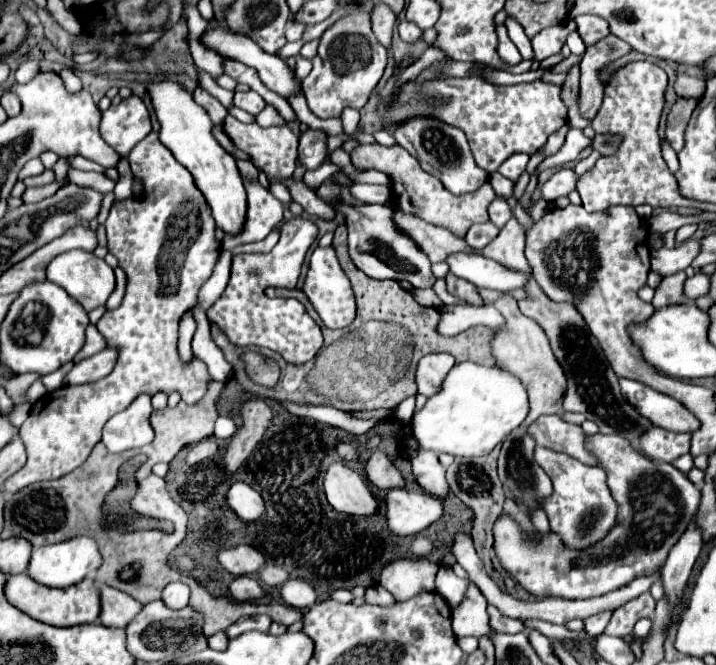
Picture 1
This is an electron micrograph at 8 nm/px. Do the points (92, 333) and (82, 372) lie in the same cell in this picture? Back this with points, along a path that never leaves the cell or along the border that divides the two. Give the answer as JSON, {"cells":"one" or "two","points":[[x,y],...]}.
{"cells":"two","points":[[75,363],[90,358],[90,356],[94,356],[94,354],[98,354],[98,352],[108,347]]}

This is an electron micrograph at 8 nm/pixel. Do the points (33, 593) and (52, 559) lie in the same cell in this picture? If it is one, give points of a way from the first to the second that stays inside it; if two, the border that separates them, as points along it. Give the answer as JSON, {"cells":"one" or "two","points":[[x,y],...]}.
{"cells":"two","points":[[25,573],[34,582],[42,586],[48,586],[48,588],[57,589],[69,588],[81,582],[84,578],[93,576]]}

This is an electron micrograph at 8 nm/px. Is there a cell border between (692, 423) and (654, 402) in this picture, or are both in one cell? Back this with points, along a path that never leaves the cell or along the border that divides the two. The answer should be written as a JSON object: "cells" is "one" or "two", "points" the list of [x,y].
{"cells":"one","points":[[674,408]]}

